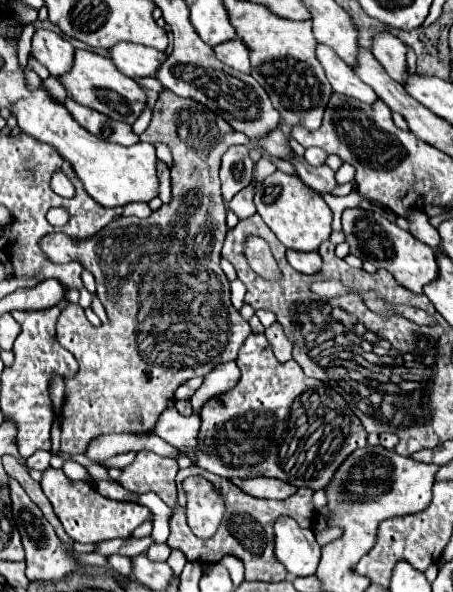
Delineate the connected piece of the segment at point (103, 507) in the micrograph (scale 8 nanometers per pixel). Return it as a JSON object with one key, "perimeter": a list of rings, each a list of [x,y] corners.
{"perimeter":[[[49,469],[43,473],[41,481],[43,493],[51,501],[55,515],[63,523],[65,531],[79,543],[99,543],[107,539],[117,539],[117,537],[131,537],[131,533],[147,519],[153,519],[153,513],[139,503],[123,503],[123,501],[113,501],[107,497],[101,497],[97,489],[89,481],[69,481],[69,477],[63,471]]]}

